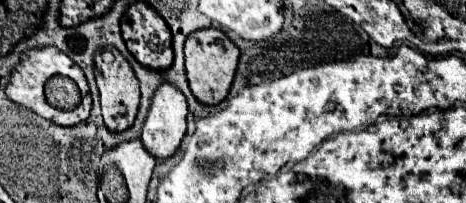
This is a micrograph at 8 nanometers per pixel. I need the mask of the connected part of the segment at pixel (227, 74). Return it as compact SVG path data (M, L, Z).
M206 28L206 30L196 30L194 34L188 36L188 40L184 44L184 54L186 54L188 84L190 84L190 90L196 96L196 100L206 106L220 104L226 98L226 94L230 92L230 86L232 86L232 80L236 74L238 56L240 56L238 48L220 30Z

